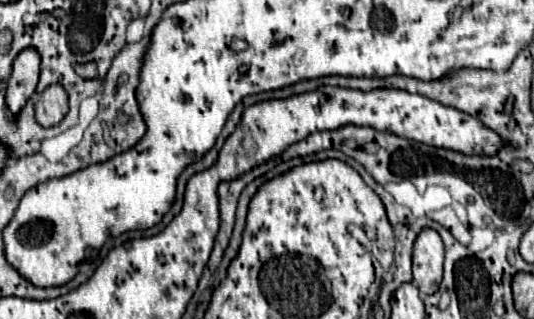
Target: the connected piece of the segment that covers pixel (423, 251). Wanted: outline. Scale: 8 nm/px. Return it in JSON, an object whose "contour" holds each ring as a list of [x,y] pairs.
{"contour":[[[425,229],[413,247],[413,283],[423,295],[433,295],[443,279],[443,241],[437,231]]]}

